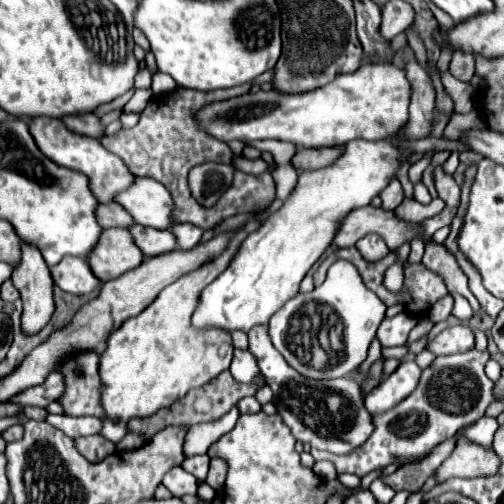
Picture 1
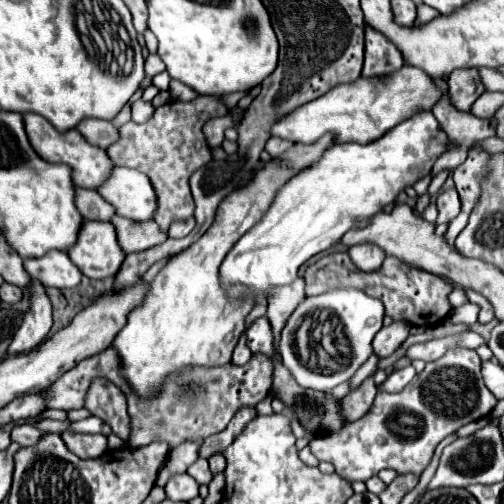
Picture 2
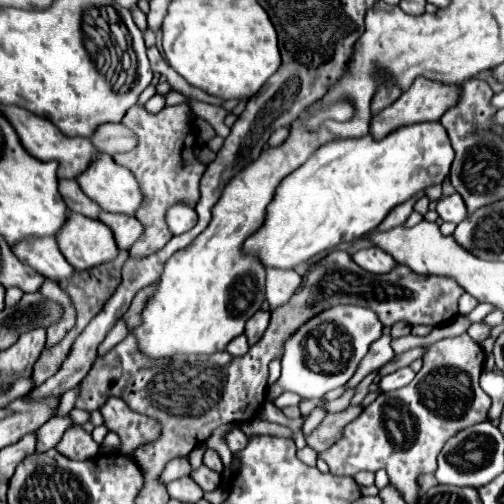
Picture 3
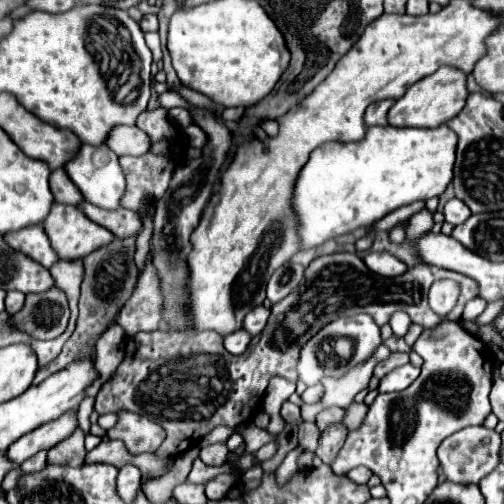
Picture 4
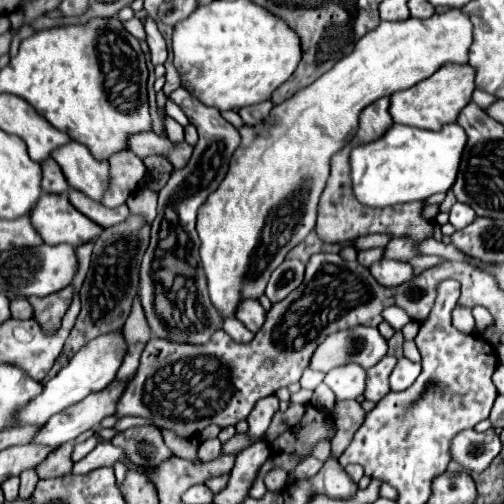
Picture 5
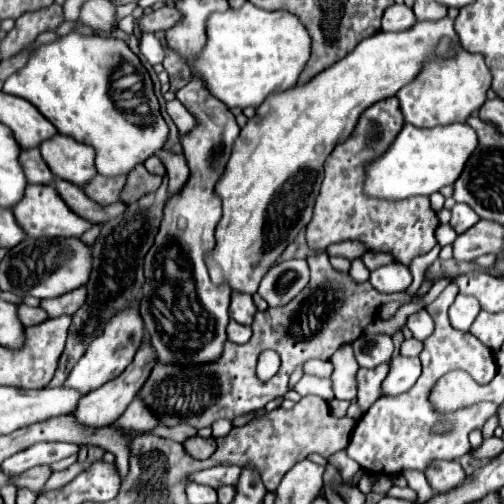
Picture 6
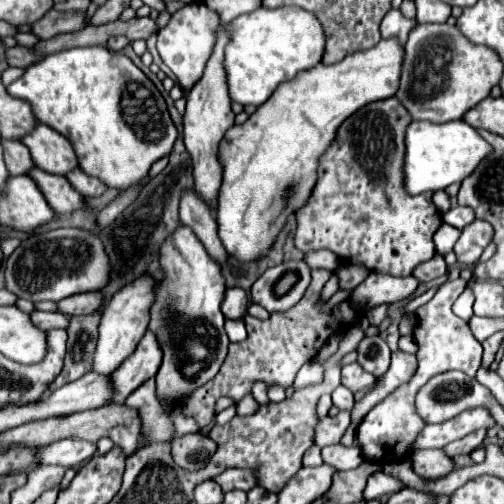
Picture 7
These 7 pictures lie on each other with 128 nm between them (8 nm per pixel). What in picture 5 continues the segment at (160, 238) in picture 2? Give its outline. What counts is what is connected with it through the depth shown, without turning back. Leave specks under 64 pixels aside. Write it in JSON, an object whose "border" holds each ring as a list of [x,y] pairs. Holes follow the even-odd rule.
{"border":[[[76,190],[68,192],[68,200],[72,202],[74,208],[78,208],[84,216],[88,216],[92,222],[100,224],[102,228],[116,226],[130,216],[130,210],[126,204],[120,208],[106,208],[102,204],[96,204],[94,200],[88,200],[88,196],[84,196],[82,192],[76,192]]]}

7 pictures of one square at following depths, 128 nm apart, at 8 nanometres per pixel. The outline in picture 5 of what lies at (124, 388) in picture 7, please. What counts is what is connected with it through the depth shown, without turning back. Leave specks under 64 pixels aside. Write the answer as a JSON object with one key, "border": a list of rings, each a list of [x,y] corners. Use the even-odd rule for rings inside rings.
{"border":[[[114,382],[102,392],[86,396],[78,404],[58,412],[42,426],[42,430],[36,432],[30,444],[60,446],[68,440],[74,440],[82,432],[96,428],[102,418],[112,416],[112,400],[116,400],[116,396],[120,396],[122,390],[124,390],[124,384]]]}

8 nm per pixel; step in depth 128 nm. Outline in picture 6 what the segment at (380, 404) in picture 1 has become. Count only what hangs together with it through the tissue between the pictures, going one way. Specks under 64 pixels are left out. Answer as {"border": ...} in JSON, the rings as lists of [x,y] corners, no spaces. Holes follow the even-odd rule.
{"border":[[[392,358],[392,368],[388,372],[388,380],[384,382],[384,394],[392,396],[392,394],[402,394],[406,390],[410,390],[416,380],[422,374],[422,366],[418,358]]]}

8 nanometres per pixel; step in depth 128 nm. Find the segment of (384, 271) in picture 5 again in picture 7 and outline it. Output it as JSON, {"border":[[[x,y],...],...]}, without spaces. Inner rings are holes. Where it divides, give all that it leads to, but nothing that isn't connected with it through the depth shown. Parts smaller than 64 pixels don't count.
{"border":[[[370,272],[368,278],[354,288],[356,300],[364,300],[368,304],[368,310],[378,304],[394,304],[402,302],[408,296],[412,296],[418,288],[418,280],[414,276],[392,276],[384,272]]]}

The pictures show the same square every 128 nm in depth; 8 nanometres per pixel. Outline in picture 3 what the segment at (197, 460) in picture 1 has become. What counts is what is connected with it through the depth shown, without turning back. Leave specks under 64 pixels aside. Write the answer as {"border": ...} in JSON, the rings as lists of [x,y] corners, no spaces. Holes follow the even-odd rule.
{"border":[[[200,466],[200,468],[196,468],[192,474],[192,480],[204,490],[204,492],[208,492],[208,490],[214,490],[218,484],[220,484],[220,474],[218,472],[212,472],[208,466]]]}

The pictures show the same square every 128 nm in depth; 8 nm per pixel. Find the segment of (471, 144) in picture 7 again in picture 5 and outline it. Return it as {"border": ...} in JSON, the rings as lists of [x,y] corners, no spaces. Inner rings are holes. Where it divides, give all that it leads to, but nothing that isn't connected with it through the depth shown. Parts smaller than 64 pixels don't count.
{"border":[[[392,124],[378,140],[350,150],[352,194],[362,206],[386,208],[448,192],[456,180],[464,144],[466,136],[458,124],[446,124],[440,132]]]}

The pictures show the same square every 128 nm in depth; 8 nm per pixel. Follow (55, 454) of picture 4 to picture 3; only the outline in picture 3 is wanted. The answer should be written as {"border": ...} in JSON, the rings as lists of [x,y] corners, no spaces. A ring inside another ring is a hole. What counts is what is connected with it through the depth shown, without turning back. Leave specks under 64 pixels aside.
{"border":[[[72,426],[64,432],[56,450],[64,452],[64,456],[72,456],[72,460],[88,460],[100,452],[100,444],[94,442],[92,434],[88,434],[84,428]]]}

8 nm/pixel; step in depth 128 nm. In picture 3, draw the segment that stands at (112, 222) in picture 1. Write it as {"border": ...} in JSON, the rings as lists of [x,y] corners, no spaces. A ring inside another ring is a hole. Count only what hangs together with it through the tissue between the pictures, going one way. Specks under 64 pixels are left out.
{"border":[[[60,180],[60,194],[64,196],[64,202],[72,212],[84,214],[92,220],[96,220],[98,214],[102,212],[102,208],[82,192],[76,180]]]}

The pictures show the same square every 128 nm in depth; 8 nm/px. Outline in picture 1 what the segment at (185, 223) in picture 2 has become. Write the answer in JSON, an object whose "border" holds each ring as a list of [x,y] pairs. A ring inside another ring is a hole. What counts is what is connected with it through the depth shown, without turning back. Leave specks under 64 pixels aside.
{"border":[[[176,224],[176,228],[172,228],[172,232],[176,234],[178,248],[182,248],[182,250],[194,248],[204,234],[204,230],[200,226],[194,226],[194,224]]]}

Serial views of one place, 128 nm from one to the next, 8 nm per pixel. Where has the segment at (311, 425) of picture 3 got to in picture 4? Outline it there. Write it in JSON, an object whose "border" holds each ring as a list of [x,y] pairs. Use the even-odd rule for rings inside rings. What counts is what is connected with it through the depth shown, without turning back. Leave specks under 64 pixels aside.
{"border":[[[298,445],[287,454],[281,465],[276,470],[276,480],[278,480],[278,484],[285,484],[298,470],[297,460],[302,452],[302,447]]]}

